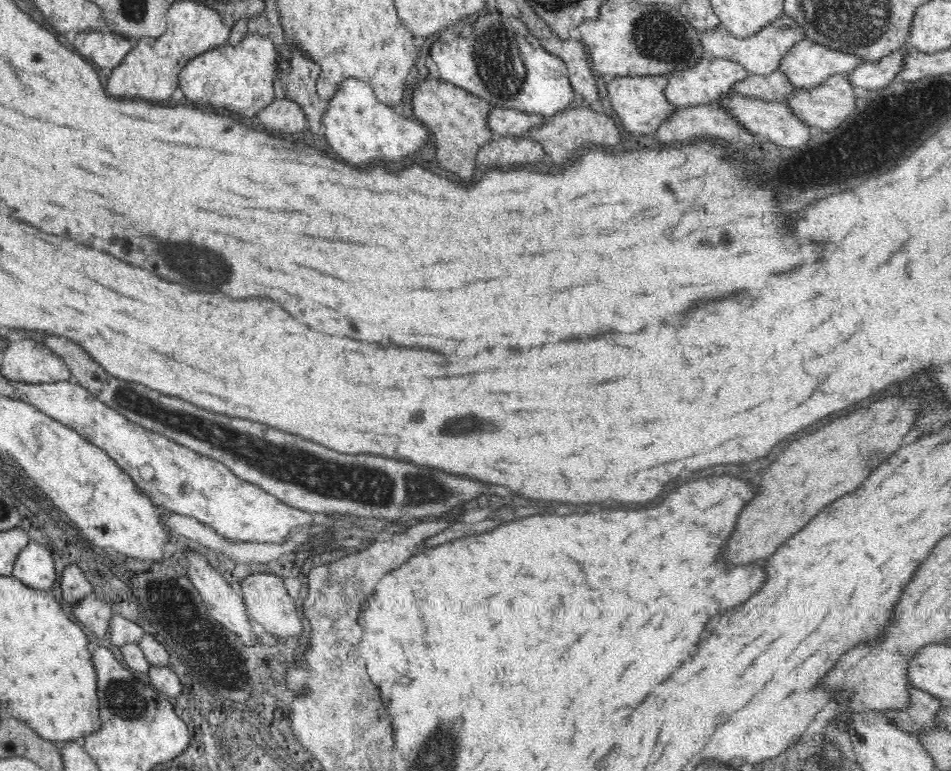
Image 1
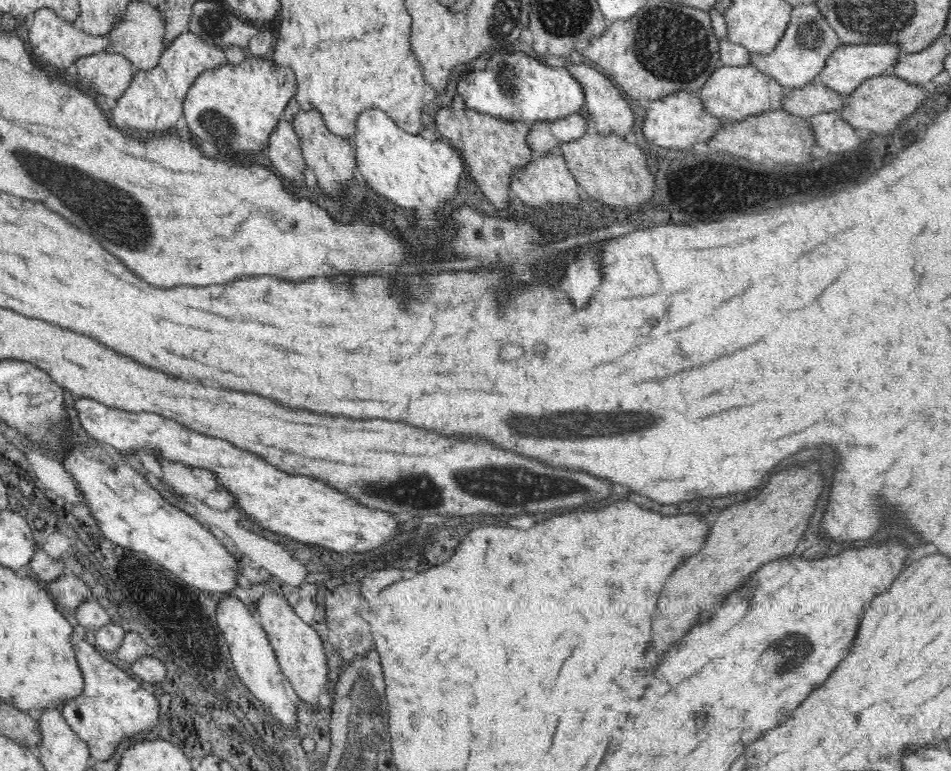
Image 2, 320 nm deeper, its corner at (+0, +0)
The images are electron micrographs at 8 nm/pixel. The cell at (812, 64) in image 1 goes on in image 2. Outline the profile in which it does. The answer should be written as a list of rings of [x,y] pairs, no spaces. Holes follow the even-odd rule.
[[[860,43],[841,44],[828,57],[825,67],[820,71],[818,78],[828,88],[847,96],[871,77],[893,74],[894,65],[904,54],[896,43]]]

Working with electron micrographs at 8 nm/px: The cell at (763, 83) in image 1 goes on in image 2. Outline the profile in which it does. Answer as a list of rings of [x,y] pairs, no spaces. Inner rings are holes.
[[[818,78],[803,87],[788,89],[783,106],[793,115],[809,119],[820,113],[840,112],[845,107],[845,96],[828,88]]]

